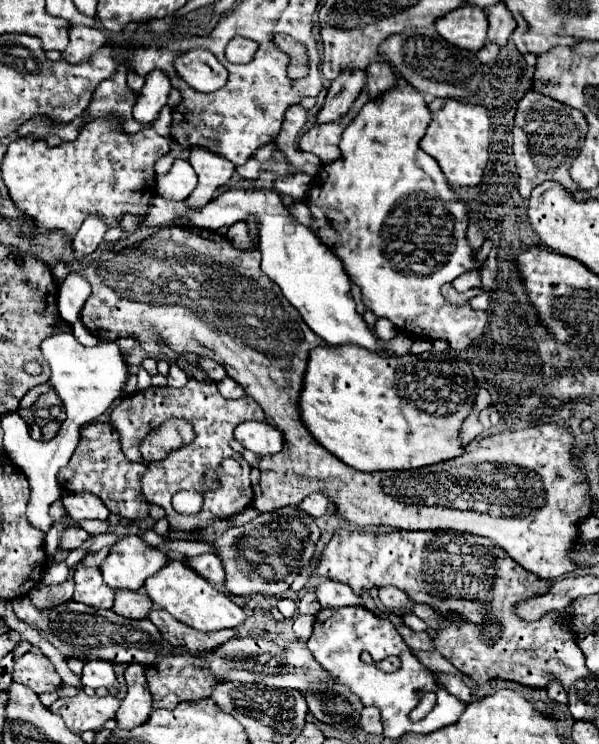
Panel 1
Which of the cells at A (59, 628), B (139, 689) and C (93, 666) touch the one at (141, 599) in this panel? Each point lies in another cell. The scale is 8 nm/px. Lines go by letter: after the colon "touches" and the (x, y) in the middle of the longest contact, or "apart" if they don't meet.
A: touches (127, 617)
B: apart
C: apart

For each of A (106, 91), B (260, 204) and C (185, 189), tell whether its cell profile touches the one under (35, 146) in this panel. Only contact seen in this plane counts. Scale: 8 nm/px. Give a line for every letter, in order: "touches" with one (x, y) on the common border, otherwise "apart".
A: touches (103, 118)
B: touches (138, 215)
C: touches (155, 185)

